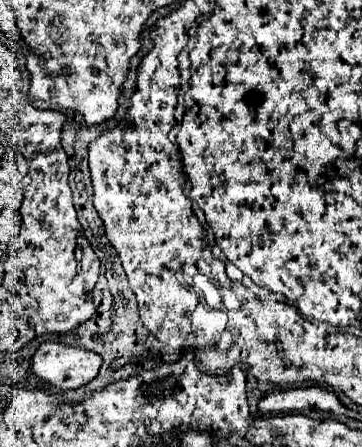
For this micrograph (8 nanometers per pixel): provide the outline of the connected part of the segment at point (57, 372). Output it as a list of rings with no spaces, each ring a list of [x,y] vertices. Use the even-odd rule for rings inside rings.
[[[57,341],[43,343],[33,355],[33,373],[59,389],[77,389],[97,377],[103,359],[99,353]]]

